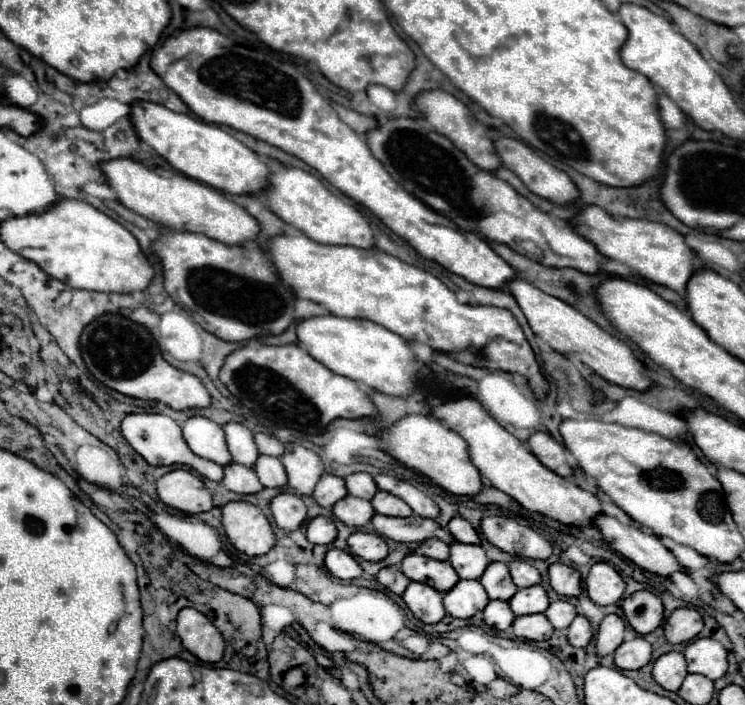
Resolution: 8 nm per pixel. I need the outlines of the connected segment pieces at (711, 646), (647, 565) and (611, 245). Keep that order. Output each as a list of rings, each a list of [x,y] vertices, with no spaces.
[[[696,638],[684,650],[684,658],[688,662],[688,672],[702,674],[710,680],[718,680],[728,670],[726,648],[714,638]]]
[[[602,514],[602,518],[598,518],[594,526],[604,534],[606,542],[618,554],[626,556],[644,570],[664,578],[668,578],[674,572],[686,572],[678,558],[658,540],[658,536],[648,534],[648,530],[622,524],[606,514]]]
[[[586,206],[572,222],[584,238],[588,238],[602,256],[622,262],[630,266],[634,272],[638,272],[644,280],[656,282],[662,286],[668,286],[676,290],[678,294],[686,292],[688,280],[698,272],[696,252],[686,244],[684,236],[660,222],[648,222],[648,220],[632,220],[632,218],[614,218],[608,212],[604,212],[598,206]]]

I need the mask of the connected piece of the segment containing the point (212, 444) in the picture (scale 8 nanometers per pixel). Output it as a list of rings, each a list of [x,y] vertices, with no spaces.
[[[190,416],[186,422],[182,422],[182,434],[188,444],[188,448],[206,460],[212,460],[220,466],[226,466],[226,462],[232,462],[222,426],[212,422],[204,416]]]

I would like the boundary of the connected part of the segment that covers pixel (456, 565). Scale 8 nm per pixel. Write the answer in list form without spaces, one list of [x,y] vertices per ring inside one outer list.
[[[452,542],[450,544],[448,562],[458,572],[460,578],[474,578],[474,580],[480,578],[482,570],[486,570],[486,566],[490,564],[482,546],[462,544],[462,542]]]

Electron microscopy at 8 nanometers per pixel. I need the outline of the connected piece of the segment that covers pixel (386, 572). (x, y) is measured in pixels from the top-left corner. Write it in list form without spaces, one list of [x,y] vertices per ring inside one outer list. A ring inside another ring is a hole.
[[[386,566],[386,568],[382,568],[382,570],[378,572],[376,580],[378,580],[384,588],[388,588],[390,592],[394,592],[394,594],[402,594],[402,592],[406,590],[408,582],[410,582],[410,580],[402,574],[402,570],[400,570],[398,566]]]

